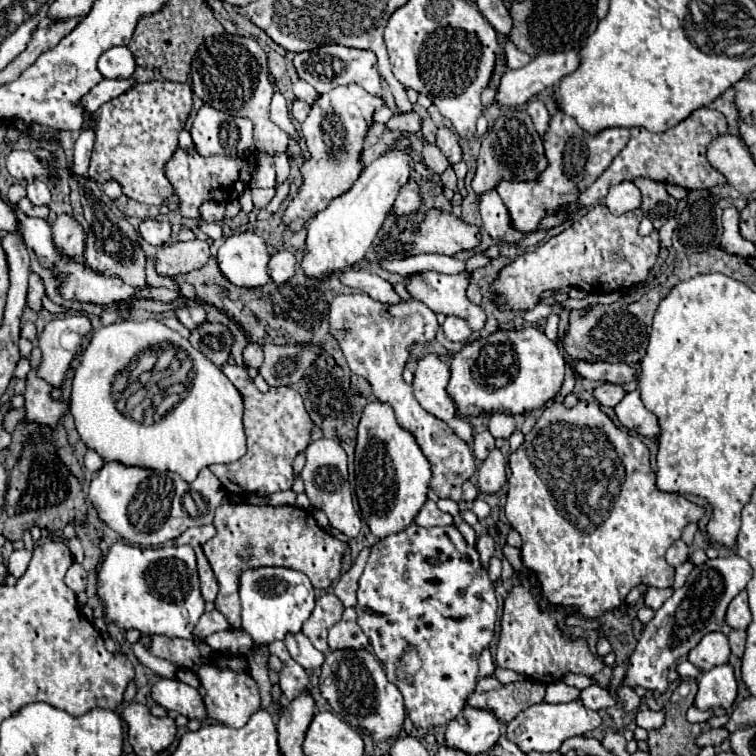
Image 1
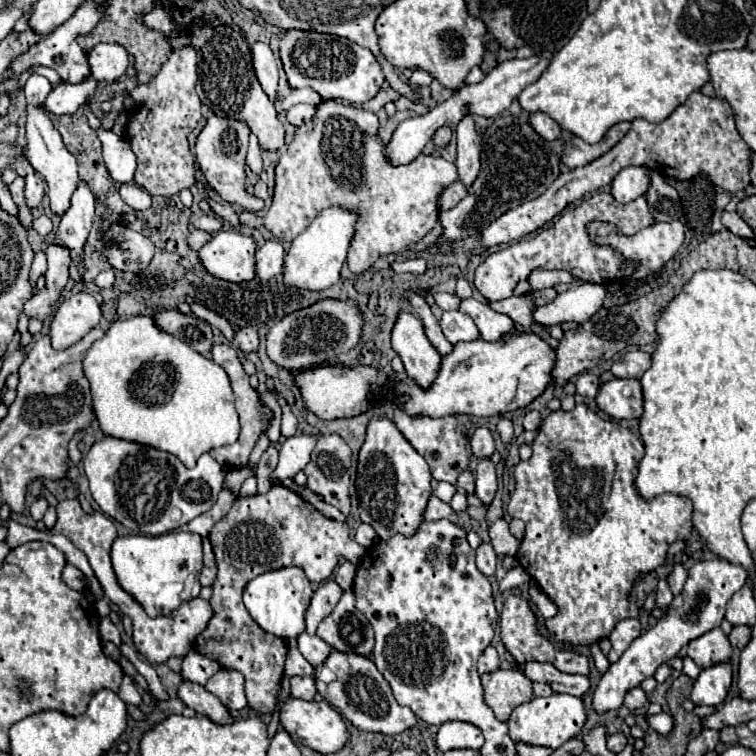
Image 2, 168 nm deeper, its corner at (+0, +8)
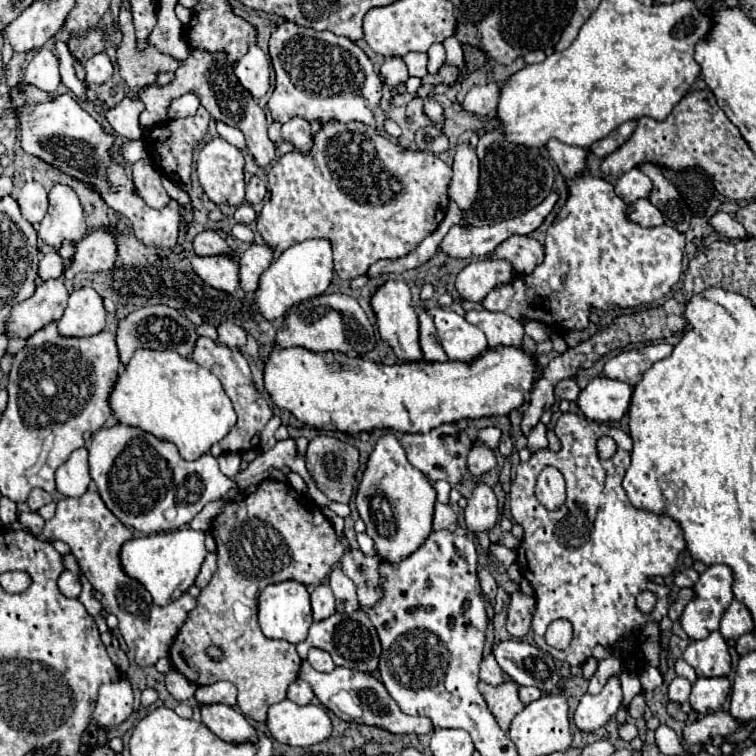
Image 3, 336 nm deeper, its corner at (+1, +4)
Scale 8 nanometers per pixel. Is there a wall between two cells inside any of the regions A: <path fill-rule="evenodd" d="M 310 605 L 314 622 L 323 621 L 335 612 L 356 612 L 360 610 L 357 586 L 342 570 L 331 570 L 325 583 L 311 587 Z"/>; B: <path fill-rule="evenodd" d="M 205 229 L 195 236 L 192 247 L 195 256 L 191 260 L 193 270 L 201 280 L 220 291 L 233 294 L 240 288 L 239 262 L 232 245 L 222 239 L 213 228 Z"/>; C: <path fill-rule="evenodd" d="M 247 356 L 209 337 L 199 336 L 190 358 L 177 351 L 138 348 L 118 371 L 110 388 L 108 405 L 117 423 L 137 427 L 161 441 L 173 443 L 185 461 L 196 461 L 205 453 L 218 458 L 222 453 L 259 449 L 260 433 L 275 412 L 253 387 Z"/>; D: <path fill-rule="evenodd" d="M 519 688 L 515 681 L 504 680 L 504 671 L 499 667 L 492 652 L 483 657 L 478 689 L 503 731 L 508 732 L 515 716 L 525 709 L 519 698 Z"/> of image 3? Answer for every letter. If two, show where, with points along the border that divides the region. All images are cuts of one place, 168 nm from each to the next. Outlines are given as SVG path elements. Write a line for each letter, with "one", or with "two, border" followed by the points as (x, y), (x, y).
A: two, border (326, 581), (333, 593), (336, 611)
B: two, border (196, 254), (215, 254), (233, 255)
C: two, border (190, 358), (207, 368), (220, 382), (236, 417), (234, 426), (209, 451)
D: two, border (503, 679), (499, 684), (489, 684), (483, 680), (480, 681)

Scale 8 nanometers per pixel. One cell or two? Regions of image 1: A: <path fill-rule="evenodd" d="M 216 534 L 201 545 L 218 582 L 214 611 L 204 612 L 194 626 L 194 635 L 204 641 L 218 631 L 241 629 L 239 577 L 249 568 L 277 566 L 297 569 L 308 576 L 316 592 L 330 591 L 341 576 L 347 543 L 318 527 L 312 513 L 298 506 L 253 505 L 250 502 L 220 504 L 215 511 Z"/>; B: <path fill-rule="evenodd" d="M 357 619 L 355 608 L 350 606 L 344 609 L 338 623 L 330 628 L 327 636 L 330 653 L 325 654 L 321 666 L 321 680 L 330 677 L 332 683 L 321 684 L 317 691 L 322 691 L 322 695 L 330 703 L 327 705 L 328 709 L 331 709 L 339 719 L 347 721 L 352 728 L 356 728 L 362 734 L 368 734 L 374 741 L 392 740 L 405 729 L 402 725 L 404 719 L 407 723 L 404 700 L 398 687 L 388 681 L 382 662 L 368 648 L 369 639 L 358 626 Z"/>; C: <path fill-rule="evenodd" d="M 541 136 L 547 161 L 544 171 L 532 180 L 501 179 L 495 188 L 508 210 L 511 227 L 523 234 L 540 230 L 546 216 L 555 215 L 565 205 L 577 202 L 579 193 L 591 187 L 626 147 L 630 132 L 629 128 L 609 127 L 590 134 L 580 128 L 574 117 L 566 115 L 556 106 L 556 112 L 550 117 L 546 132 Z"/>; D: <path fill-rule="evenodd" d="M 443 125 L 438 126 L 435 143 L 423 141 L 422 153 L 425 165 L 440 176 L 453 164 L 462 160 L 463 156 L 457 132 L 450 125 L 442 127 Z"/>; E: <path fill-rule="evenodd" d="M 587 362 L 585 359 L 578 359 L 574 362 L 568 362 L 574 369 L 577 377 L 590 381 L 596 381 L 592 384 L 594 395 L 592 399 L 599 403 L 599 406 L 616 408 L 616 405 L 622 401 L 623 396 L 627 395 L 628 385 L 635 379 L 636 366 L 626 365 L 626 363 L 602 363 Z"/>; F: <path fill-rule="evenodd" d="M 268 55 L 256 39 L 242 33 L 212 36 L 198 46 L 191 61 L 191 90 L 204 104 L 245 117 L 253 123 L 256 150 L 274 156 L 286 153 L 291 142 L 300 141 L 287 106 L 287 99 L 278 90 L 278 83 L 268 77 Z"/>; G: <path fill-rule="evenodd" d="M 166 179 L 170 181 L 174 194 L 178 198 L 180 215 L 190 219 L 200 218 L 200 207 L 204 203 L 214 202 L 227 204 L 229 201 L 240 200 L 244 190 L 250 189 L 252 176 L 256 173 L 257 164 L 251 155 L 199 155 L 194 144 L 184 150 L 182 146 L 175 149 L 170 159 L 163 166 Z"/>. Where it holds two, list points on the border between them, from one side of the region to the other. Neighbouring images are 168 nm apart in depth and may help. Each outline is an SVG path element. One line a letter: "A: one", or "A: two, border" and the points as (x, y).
A: two, border (215, 609), (225, 617), (232, 628)
B: two, border (367, 648), (348, 649), (330, 650)
C: one
D: two, border (435, 142), (439, 150), (452, 164)
E: two, border (596, 384), (598, 382), (613, 382), (627, 387)
F: two, border (277, 89), (273, 93), (270, 102), (270, 117), (281, 126), (291, 141)
G: one

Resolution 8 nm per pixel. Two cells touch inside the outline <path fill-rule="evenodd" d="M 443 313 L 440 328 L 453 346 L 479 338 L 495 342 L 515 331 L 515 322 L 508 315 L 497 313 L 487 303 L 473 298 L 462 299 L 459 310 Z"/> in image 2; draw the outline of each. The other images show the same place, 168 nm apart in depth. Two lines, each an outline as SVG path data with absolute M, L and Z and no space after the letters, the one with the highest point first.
M473 298L462 299L459 310L472 318L481 338L486 341L498 341L504 335L515 331L513 319L504 313L497 313L487 303Z
M448 310L443 313L439 321L440 328L442 328L442 334L453 346L481 338L478 327L468 315L460 310Z

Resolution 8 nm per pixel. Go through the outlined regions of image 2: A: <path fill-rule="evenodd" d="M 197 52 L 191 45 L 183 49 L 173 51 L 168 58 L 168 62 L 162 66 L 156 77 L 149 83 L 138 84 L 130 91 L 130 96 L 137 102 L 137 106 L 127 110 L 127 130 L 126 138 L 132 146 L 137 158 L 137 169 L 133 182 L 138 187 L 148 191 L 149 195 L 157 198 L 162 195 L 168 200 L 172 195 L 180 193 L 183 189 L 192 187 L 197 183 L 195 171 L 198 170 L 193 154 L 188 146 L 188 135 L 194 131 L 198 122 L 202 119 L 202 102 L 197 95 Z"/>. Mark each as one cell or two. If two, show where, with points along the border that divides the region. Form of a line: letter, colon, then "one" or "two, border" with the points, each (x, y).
A: one

